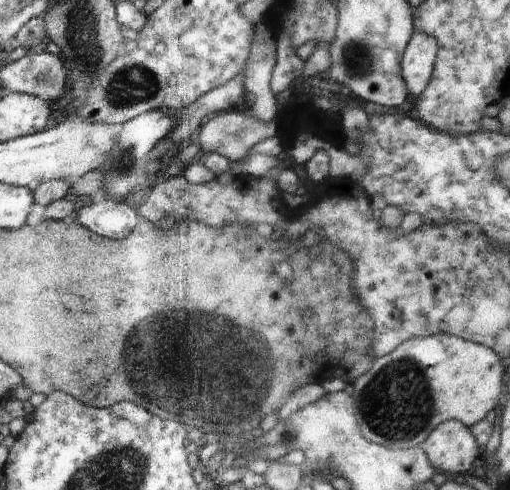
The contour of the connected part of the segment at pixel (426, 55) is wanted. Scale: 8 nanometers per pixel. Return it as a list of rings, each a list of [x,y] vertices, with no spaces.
[[[414,32],[406,46],[401,61],[401,76],[409,91],[409,98],[417,99],[430,81],[437,43],[434,37],[424,32]]]

